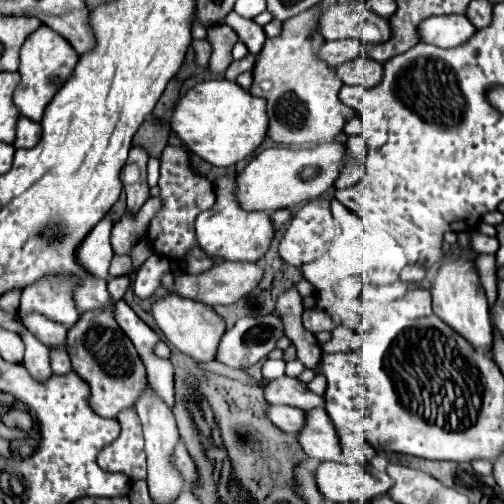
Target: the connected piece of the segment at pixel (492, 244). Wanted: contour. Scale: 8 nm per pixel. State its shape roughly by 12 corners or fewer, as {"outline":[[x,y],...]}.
{"outline":[[471,234],[471,248],[475,252],[495,254],[497,238]]}

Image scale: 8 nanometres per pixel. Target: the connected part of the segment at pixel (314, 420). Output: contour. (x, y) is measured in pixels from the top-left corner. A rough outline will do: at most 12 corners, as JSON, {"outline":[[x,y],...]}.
{"outline":[[323,408],[305,412],[297,440],[315,460],[349,462]]}

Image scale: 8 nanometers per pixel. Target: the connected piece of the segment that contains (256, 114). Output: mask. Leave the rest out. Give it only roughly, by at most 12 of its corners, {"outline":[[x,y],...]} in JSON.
{"outline":[[207,80],[173,106],[169,128],[227,168],[267,134],[265,100]]}

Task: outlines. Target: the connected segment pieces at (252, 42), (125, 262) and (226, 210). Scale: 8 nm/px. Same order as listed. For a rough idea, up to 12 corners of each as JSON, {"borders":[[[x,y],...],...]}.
{"borders":[[[229,12],[225,20],[257,56],[267,40],[253,20]],[[113,256],[109,276],[125,276],[131,256]],[[233,174],[215,180],[217,202],[195,220],[201,250],[257,262],[271,246],[267,212],[245,212]]]}

